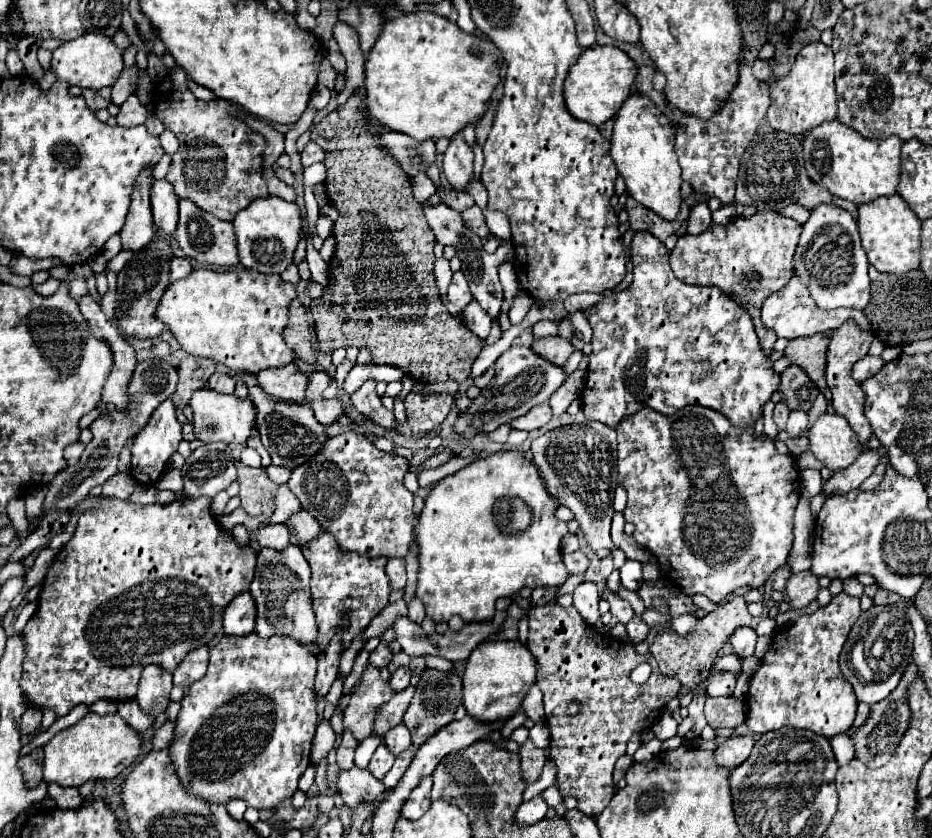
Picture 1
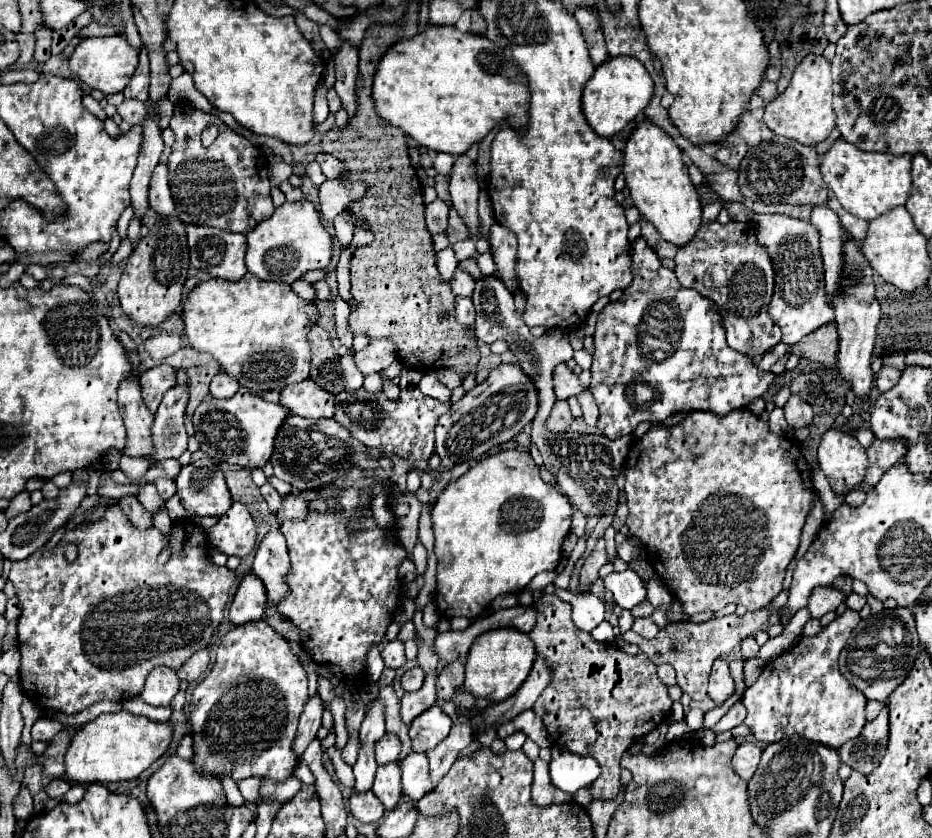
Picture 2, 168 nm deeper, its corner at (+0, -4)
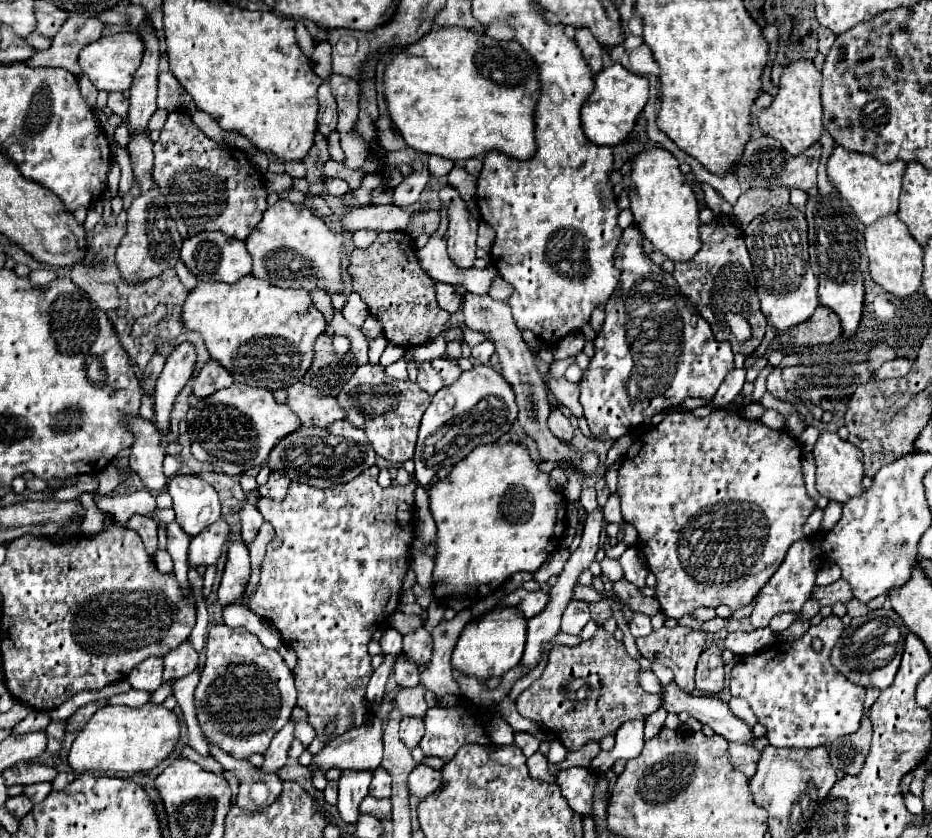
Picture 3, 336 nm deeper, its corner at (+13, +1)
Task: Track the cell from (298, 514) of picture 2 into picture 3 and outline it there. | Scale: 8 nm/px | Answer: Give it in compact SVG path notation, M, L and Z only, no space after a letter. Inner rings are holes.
M273 471L269 475L269 481L265 485L259 487L259 493L263 497L269 497L269 499L283 499L287 495L287 487L289 487L289 479L285 479L285 475Z

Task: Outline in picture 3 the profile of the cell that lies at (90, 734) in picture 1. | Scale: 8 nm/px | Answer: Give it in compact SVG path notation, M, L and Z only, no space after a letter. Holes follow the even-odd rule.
M147 703L143 707L125 705L105 705L91 721L79 731L77 739L69 751L69 765L77 773L85 771L121 771L121 773L141 773L155 769L163 759L167 759L179 741L179 719L173 711L163 705Z

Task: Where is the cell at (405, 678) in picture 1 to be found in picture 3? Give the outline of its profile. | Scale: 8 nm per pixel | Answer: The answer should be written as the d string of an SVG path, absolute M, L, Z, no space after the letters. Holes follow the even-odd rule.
M397 661L395 665L395 681L399 687L417 687L419 685L419 669L411 661Z

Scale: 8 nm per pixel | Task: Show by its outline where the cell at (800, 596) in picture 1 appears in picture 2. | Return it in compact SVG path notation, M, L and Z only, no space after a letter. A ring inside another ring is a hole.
M822 586L822 588L814 588L814 592L810 594L808 600L808 612L812 618L820 618L830 610L836 610L838 604L844 600L846 596L836 590L834 586Z

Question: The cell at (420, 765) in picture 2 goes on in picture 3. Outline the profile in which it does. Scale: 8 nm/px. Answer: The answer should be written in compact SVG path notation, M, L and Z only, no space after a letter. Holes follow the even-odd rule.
M419 765L411 775L409 775L409 791L411 795L417 795L421 799L429 797L433 791L441 787L443 779L437 769L431 769L427 765Z

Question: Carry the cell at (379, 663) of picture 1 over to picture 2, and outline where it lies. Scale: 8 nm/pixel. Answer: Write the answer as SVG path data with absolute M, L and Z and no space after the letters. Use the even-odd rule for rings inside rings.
M394 640L394 642L388 642L382 650L382 658L384 658L384 664L388 668L400 668L404 666L406 658L404 658L404 644L400 640Z

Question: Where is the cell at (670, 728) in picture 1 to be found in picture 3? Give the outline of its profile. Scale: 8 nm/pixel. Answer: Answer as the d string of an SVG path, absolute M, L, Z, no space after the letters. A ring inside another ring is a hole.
M733 697L733 699L729 701L729 709L731 709L737 717L741 717L745 723L755 725L757 719L755 719L755 715L753 715L749 703L745 703L745 699L741 699L741 697Z

